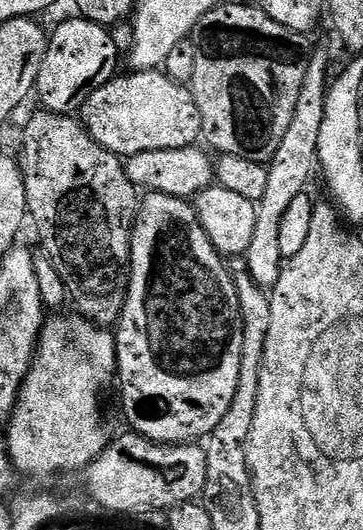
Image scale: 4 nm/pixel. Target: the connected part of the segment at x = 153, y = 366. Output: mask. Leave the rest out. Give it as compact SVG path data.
M147 192L141 198L137 214L134 218L134 230L130 232L130 263L126 283L126 302L122 304L122 313L116 326L116 344L118 347L117 384L122 384L122 413L133 432L156 441L160 445L185 445L198 443L209 438L210 433L228 415L228 407L232 407L232 399L236 399L236 387L240 383L240 359L242 358L242 316L238 306L238 289L229 268L224 264L214 244L208 239L204 227L198 222L193 204L189 200Z

